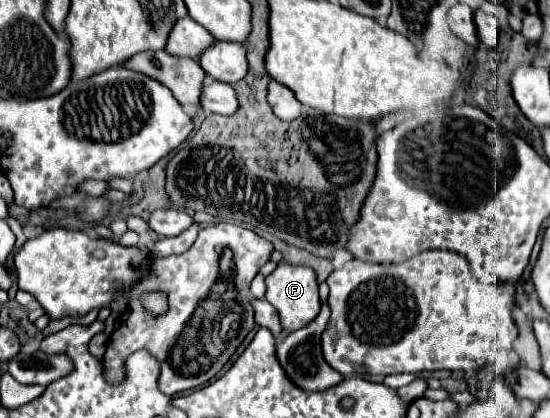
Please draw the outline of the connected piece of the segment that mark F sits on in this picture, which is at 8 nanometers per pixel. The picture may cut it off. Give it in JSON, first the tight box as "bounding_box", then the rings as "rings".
{"bounding_box":[265,263,319,337],"rings":[[[279,263],[277,269],[265,277],[265,285],[267,285],[267,301],[277,309],[279,319],[281,319],[281,327],[283,327],[283,337],[307,327],[317,315],[319,315],[319,287],[317,287],[317,279],[315,279],[315,271],[309,267],[301,267],[301,265],[289,265],[289,263]]]}

